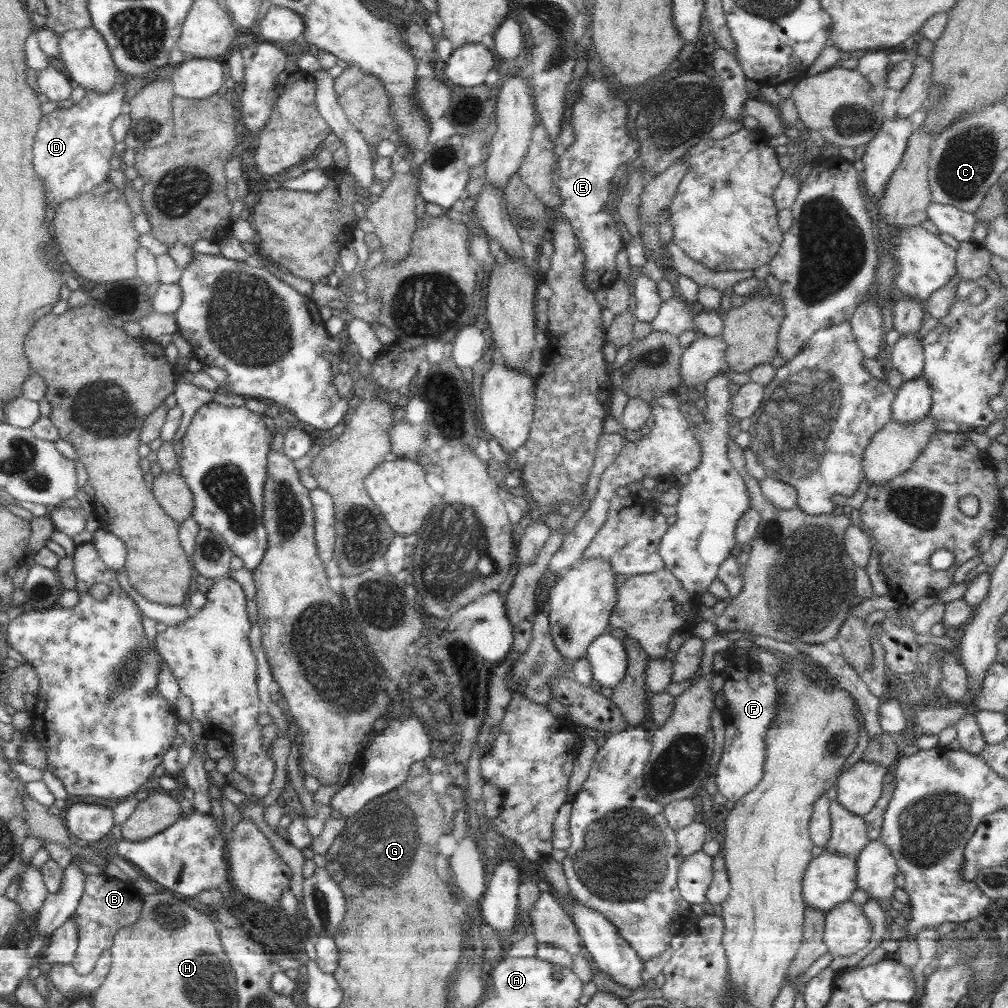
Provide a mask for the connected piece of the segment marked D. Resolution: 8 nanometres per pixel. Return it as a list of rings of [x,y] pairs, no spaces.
[[[116,84],[106,93],[98,93],[94,89],[88,89],[84,98],[78,104],[74,104],[70,108],[57,108],[53,112],[43,115],[42,119],[39,119],[39,130],[33,142],[33,165],[34,169],[36,169],[36,174],[40,175],[40,178],[44,178],[44,182],[46,182],[48,202],[60,204],[62,200],[79,198],[82,194],[87,194],[96,185],[108,179],[110,175],[108,161],[110,161],[110,157],[112,157],[116,147],[119,147],[112,137],[110,127],[116,117],[127,111],[124,98],[126,98],[126,85]]]

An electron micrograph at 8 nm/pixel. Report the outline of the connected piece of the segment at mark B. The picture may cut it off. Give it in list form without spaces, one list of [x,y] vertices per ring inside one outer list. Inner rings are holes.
[[[116,872],[90,874],[85,876],[83,896],[79,900],[76,912],[70,917],[76,919],[78,946],[71,965],[80,976],[90,974],[104,950],[112,946],[112,940],[120,928],[134,924],[140,918],[143,896],[136,888]]]

